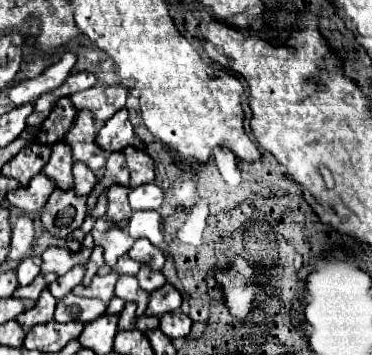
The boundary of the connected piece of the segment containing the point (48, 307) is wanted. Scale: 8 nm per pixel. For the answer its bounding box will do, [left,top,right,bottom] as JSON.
[17,289,55,331]

